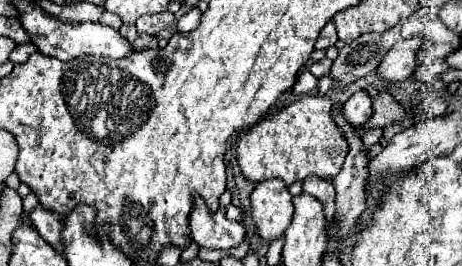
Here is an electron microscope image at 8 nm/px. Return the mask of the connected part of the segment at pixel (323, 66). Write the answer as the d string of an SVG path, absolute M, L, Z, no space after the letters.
M324 58L324 60L320 60L320 62L314 62L314 64L310 66L310 72L312 72L316 78L322 78L322 76L330 74L330 68L332 68L332 60L330 60L330 58Z

